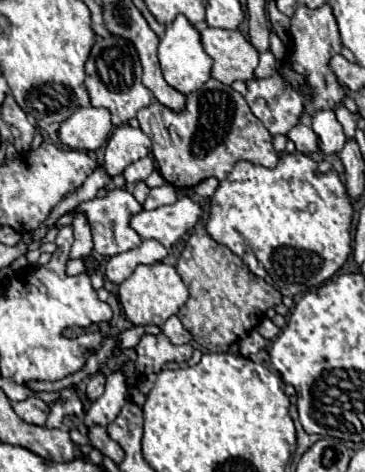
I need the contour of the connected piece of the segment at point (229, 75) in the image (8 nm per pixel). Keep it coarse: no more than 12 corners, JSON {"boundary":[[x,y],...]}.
{"boundary":[[205,27],[223,85],[253,79],[259,53],[239,31]]}

